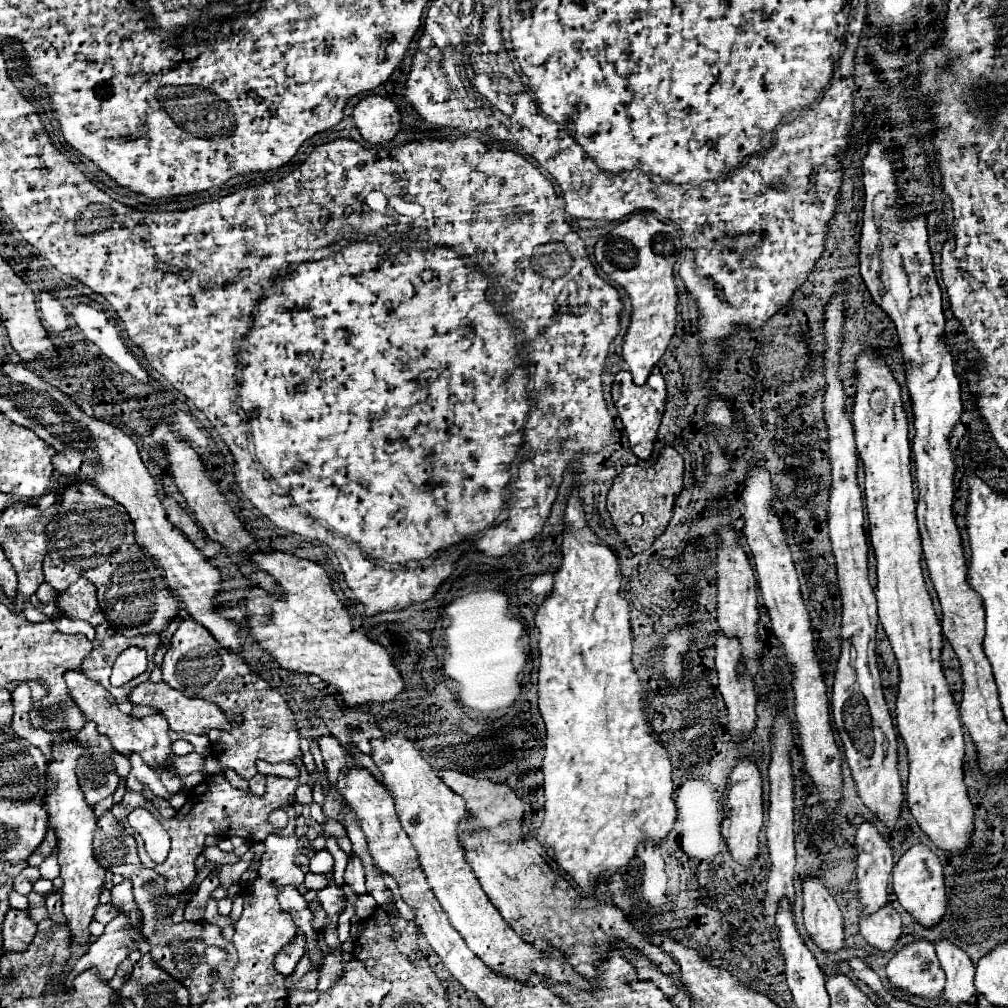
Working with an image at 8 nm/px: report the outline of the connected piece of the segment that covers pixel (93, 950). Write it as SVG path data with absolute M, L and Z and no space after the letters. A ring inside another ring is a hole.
M129 926L127 930L115 930L111 932L109 928L105 930L103 936L99 936L91 946L89 950L85 952L85 956L81 956L77 960L77 964L73 966L73 970L67 974L65 978L65 986L67 990L71 990L73 986L73 980L75 980L75 974L81 974L89 968L97 968L99 976L103 982L109 982L113 976L115 976L115 970L117 966L127 958L127 954L131 950L137 948L137 942L131 940L131 934L133 932L141 932L139 928L133 928Z

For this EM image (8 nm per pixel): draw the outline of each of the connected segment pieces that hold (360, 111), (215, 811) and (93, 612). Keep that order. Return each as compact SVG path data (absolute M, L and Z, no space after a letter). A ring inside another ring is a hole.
M385 96L363 98L353 112L353 120L369 144L387 144L401 130L401 114Z
M207 776L202 783L193 790L191 798L183 806L187 814L177 813L174 820L169 820L165 824L167 832L171 834L171 850L163 864L155 866L155 872L161 874L167 880L167 892L169 894L179 894L179 890L187 890L189 884L197 876L195 858L203 852L207 836L217 836L217 838L229 838L229 836L241 836L249 838L255 842L263 842L271 833L281 834L281 836L291 836L295 831L295 813L291 813L287 828L278 831L271 824L267 824L267 816L280 808L286 811L292 809L291 804L295 802L295 790L299 786L297 778L277 778L277 776L267 776L267 788L263 796L257 796L253 792L243 792L233 788L223 776Z
M79 578L65 592L61 592L56 602L63 616L71 620L85 620L94 628L101 624L109 624L99 607L93 582L85 578Z

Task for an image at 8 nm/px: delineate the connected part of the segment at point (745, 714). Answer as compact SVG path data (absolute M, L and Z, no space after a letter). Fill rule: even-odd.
M717 634L715 638L715 666L719 672L719 692L725 700L727 706L727 728L733 734L735 742L743 742L749 738L749 734L755 730L755 722L757 722L757 714L755 714L755 704L757 704L757 696L753 690L753 682L751 678L745 674L743 666L739 664L739 656L741 656L741 644L737 638L727 638L723 634Z

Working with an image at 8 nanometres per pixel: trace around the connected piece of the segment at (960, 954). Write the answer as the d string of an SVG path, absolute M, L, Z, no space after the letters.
M947 940L935 942L935 948L937 948L941 968L947 974L947 984L945 984L943 998L949 1004L969 1002L971 996L975 996L975 992L977 992L975 986L973 986L975 966L973 966L971 958L963 950L959 950L955 944L947 942Z

